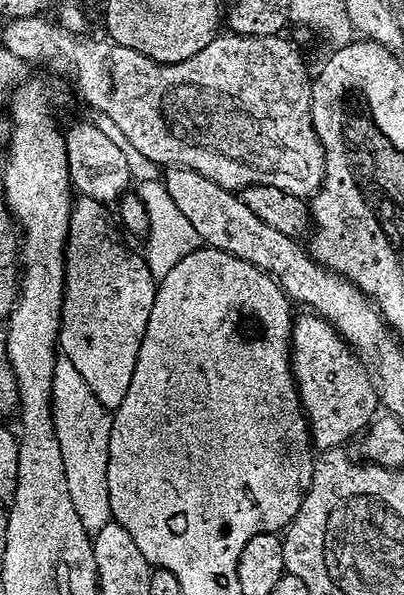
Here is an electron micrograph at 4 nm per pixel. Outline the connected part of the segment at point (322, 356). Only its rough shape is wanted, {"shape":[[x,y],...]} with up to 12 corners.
{"shape":[[329,321],[292,327],[294,381],[313,446],[375,418],[367,364]]}

